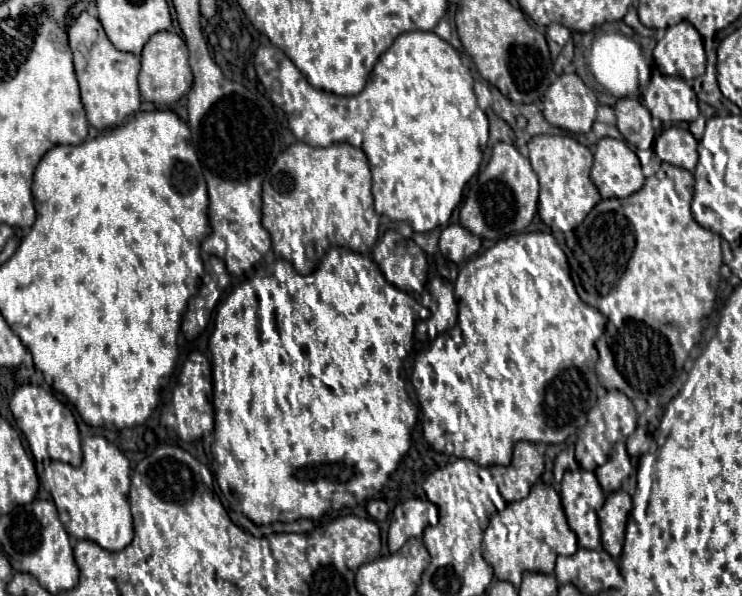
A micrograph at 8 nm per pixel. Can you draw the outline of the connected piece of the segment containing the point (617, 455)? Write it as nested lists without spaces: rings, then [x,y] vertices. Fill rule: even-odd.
[[[619,441],[619,443],[613,445],[607,463],[595,469],[595,475],[597,475],[599,485],[603,487],[603,491],[613,493],[613,491],[621,489],[623,479],[627,479],[633,469],[630,456],[627,455],[627,449],[625,449],[625,443]]]

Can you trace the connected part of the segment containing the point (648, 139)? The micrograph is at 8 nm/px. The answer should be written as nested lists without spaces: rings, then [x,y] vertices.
[[[619,99],[615,105],[617,129],[625,141],[637,149],[649,149],[655,139],[651,125],[651,113],[643,107],[639,99]]]

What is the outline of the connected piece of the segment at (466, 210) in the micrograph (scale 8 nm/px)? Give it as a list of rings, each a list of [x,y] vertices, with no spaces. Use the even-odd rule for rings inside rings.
[[[497,143],[487,167],[477,175],[477,187],[473,187],[465,197],[459,213],[461,225],[471,233],[477,233],[477,237],[491,241],[521,233],[537,211],[537,195],[539,181],[529,159],[523,157],[515,145]]]

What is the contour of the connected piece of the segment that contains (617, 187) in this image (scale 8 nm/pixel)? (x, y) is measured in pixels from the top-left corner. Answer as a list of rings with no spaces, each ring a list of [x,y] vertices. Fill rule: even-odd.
[[[603,137],[597,143],[591,179],[603,199],[629,197],[645,183],[639,157],[627,147],[625,141],[611,137]]]

